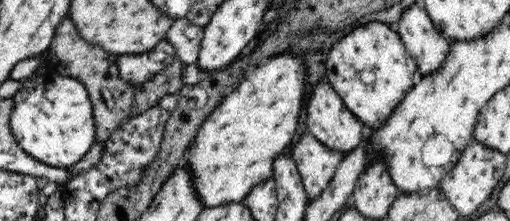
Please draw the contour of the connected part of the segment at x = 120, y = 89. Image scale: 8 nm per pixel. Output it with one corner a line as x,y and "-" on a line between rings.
69,16
57,26
48,52
51,54
49,61
54,62
57,68
56,75
76,78
86,86
92,102
96,142
106,141
121,123
129,119
134,105
135,89
119,76
119,69
115,65
117,55
83,40

